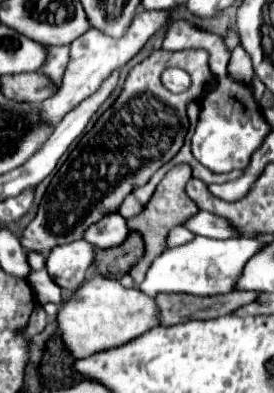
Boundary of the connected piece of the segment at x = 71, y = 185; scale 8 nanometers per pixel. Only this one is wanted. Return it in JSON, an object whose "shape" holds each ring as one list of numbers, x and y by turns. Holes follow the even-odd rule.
{"shape":[[160,49,160,51,154,51,140,65,136,65,128,73,126,85,124,85,120,97,116,99,116,103,108,111,102,113,102,117,96,121,92,131,88,131,80,139,80,143,70,153,66,163,54,175,54,179,52,179,50,187,46,189,44,199,38,207,38,215,22,233,20,241,22,241,24,249,48,255,58,245,66,245,66,243,84,239,84,231,90,225,100,221,104,215,114,213,122,205,122,201,128,197,128,193,132,193,138,187,144,187,150,181,150,177,158,171,158,167,162,167,166,161,170,161,180,151,180,147,184,145,184,137,188,133,186,103,200,97,200,93,204,91,204,87,210,81,212,81,212,75,208,71,208,53,204,53,202,49,198,49,198,51,192,51,192,49,190,51,176,51,176,53],[166,67,184,67,192,75,192,91,182,93,182,95,170,93,160,81,160,75]]}

